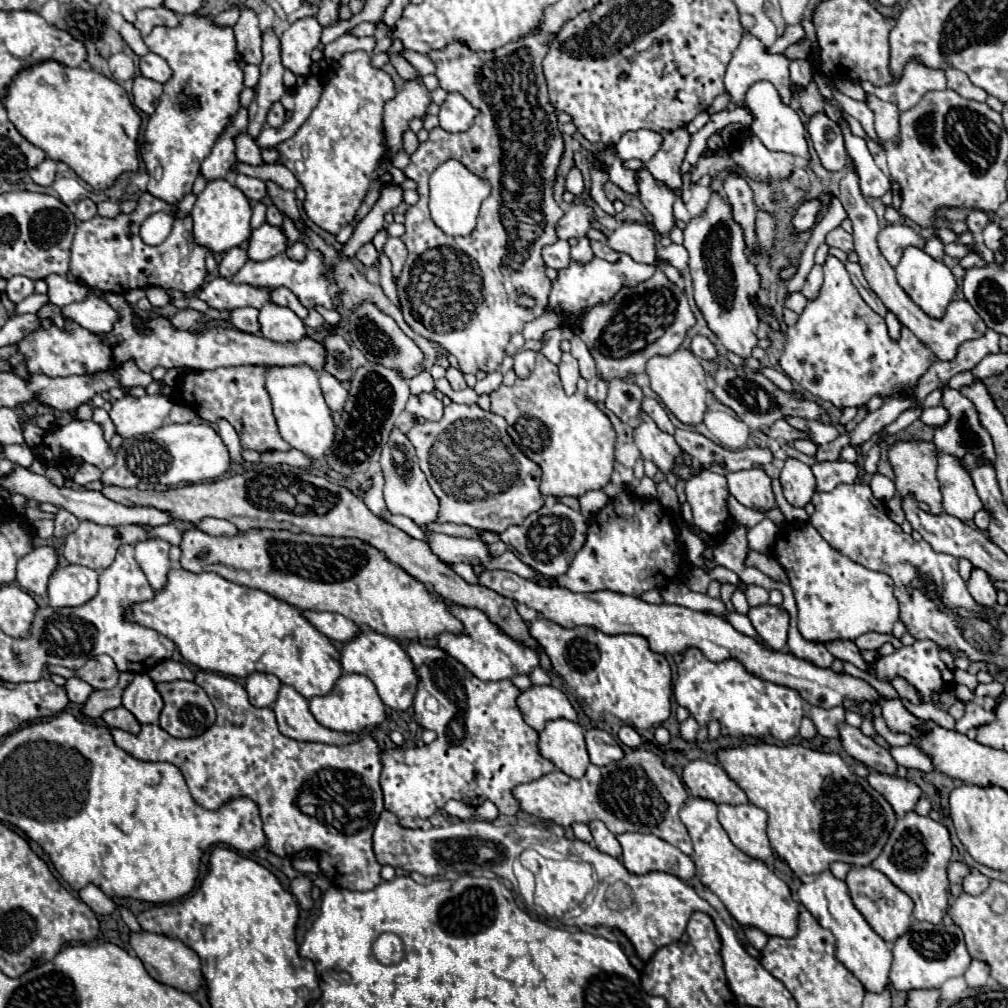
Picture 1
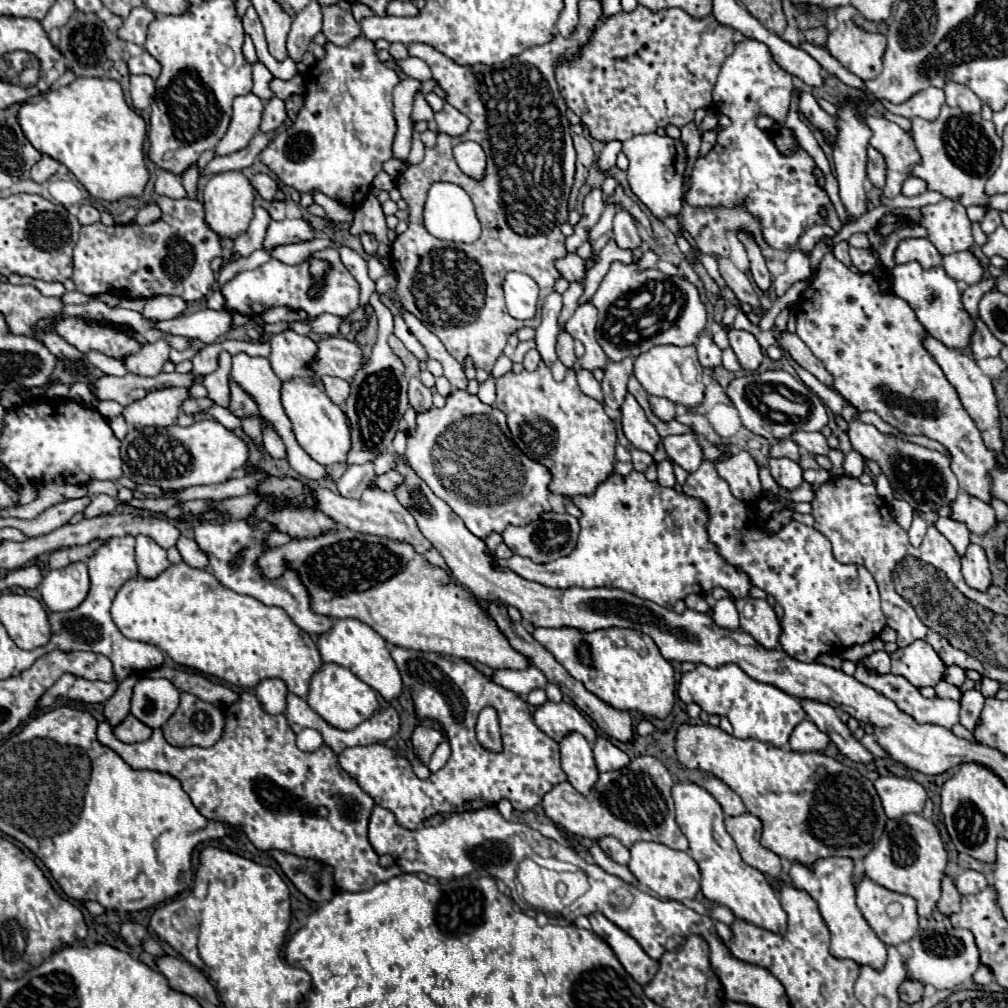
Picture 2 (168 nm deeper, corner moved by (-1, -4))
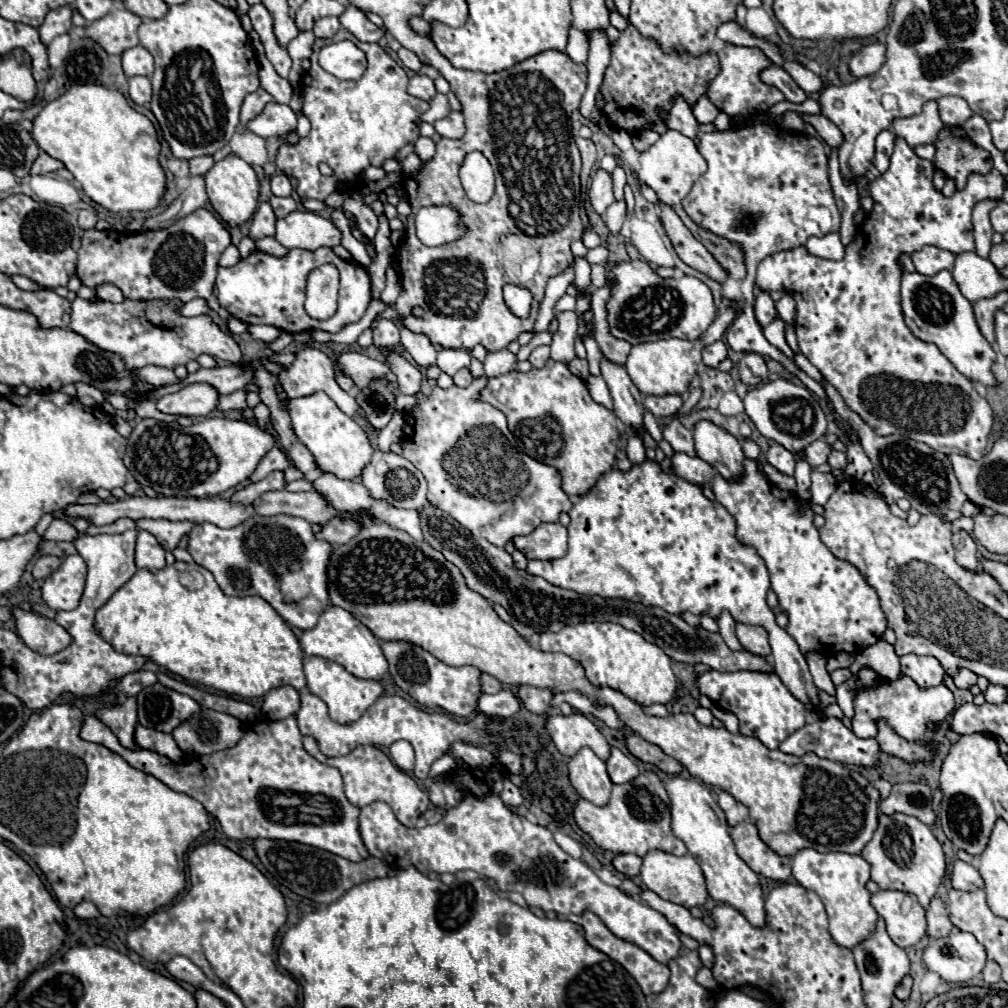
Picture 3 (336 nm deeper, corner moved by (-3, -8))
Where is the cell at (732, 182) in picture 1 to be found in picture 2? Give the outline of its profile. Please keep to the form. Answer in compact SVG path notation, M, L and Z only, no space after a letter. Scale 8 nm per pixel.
M740 232L738 238L740 238L740 242L744 244L744 248L746 248L746 252L748 252L750 272L752 272L752 276L754 276L754 282L758 284L758 288L760 288L762 292L768 292L770 286L772 286L772 276L770 276L770 272L768 272L768 268L766 268L764 256L760 254L760 248L756 246L756 242L754 242L754 240L750 238L750 234L746 234L746 232Z

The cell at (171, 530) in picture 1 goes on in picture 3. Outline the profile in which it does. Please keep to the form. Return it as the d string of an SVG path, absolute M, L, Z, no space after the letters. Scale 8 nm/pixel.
M136 520L138 530L146 530L158 538L160 546L172 552L180 540L192 530L192 522L170 522L170 520Z

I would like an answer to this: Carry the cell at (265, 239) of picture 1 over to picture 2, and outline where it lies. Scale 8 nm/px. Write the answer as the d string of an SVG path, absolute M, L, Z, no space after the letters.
M284 218L284 220L272 220L266 232L264 250L272 250L274 246L282 244L294 244L294 242L306 242L316 236L312 224L304 218Z

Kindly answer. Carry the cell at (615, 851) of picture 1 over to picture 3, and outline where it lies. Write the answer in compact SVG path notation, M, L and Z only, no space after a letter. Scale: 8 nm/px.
M616 854L612 858L612 866L630 878L640 872L640 864L642 864L642 858L636 854Z

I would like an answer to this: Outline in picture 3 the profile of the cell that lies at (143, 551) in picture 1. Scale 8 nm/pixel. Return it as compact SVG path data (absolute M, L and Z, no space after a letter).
M138 532L136 566L146 568L150 572L158 572L158 570L162 570L166 566L164 548L160 548L158 540L150 532Z

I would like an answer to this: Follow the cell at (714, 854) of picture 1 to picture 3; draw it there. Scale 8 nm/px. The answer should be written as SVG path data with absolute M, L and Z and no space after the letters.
M676 776L666 782L666 792L672 800L672 830L686 844L688 852L696 858L698 866L702 868L708 894L714 900L736 908L742 916L748 918L752 926L764 928L766 908L764 908L764 896L758 882L758 874L750 870L744 864L744 860L736 854L734 842L728 836L728 824L724 812L718 808L710 790L696 780L684 780Z

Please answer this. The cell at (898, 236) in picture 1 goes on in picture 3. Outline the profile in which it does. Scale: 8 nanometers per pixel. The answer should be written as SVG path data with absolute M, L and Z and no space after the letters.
M924 246L922 250L912 252L910 258L916 266L916 272L924 276L934 276L940 270L952 270L952 264L954 264L954 254L940 250L936 246Z

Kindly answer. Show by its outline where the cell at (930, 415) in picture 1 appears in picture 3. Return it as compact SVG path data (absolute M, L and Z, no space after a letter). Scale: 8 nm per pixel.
M898 136L890 168L880 178L870 182L870 194L874 198L874 210L864 218L864 232L856 234L856 240L846 248L846 256L840 262L822 260L808 254L806 248L792 252L778 252L766 256L758 264L756 286L762 290L786 288L796 300L796 336L800 352L822 372L822 376L838 388L846 404L862 416L864 422L872 424L880 436L900 434L916 442L924 442L940 452L960 452L972 460L980 460L988 446L992 430L992 408L976 392L974 384L956 372L950 360L936 348L936 344L924 342L912 334L904 322L900 306L900 276L902 268L898 256L902 252L912 254L926 244L938 246L952 254L974 250L972 234L972 206L984 198L1002 198L1004 178L1002 174L972 174L964 190L952 198L944 198L932 186L934 168L932 162L922 160L914 154L908 142Z

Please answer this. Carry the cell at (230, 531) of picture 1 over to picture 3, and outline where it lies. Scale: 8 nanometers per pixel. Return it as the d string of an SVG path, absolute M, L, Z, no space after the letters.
M336 518L336 520L332 520L332 524L324 526L316 534L316 538L318 540L326 540L326 542L336 546L336 544L346 544L348 540L352 540L352 536L356 536L356 532L360 532L360 524L356 524L352 520Z

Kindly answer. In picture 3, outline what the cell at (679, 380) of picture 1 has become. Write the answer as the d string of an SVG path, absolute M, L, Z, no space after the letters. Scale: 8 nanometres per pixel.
M728 308L724 312L720 312L714 320L714 326L710 326L698 340L688 342L688 340L680 340L680 338L670 338L670 340L658 340L658 342L646 342L646 344L638 344L632 346L632 352L628 356L626 362L626 372L632 378L632 382L636 384L636 388L646 394L646 396L668 396L668 394L676 394L682 396L688 392L688 384L696 378L698 374L698 366L702 362L702 350L704 346L712 344L714 340L718 340L724 330L732 324L736 310Z

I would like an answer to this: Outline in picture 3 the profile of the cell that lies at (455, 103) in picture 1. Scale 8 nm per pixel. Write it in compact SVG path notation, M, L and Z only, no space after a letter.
M450 112L446 118L436 120L434 128L444 138L462 138L464 136L464 116L462 112Z

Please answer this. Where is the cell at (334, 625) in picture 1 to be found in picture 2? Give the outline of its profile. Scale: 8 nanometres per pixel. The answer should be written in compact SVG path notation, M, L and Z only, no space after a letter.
M204 520L194 528L194 540L196 540L198 548L202 552L206 552L206 556L208 556L208 570L218 578L218 582L224 588L230 588L238 594L250 594L268 606L278 606L278 608L286 610L286 614L292 618L292 622L312 636L328 632L332 626L332 620L328 616L320 616L320 614L312 612L310 594L308 594L308 590L302 588L304 584L300 582L298 574L292 568L286 568L286 572L274 580L262 576L256 560L258 560L258 556L262 556L262 552L270 550L270 546L266 546L266 538L274 530L276 530L274 524L270 524L266 520L256 522L256 524Z

